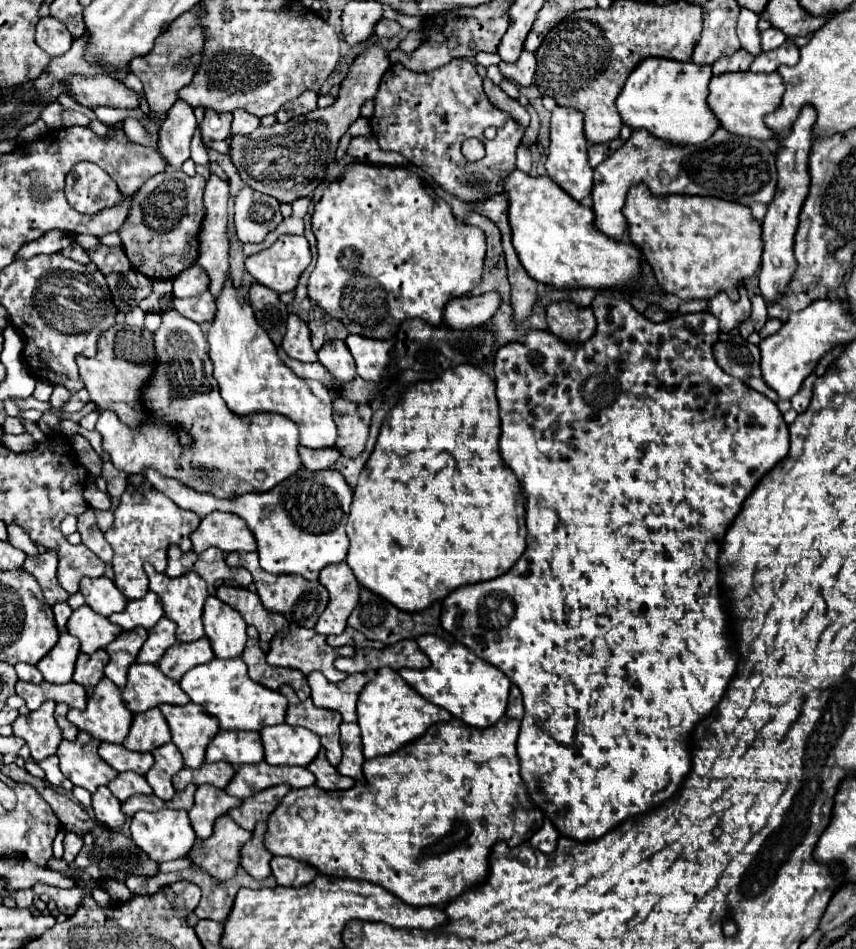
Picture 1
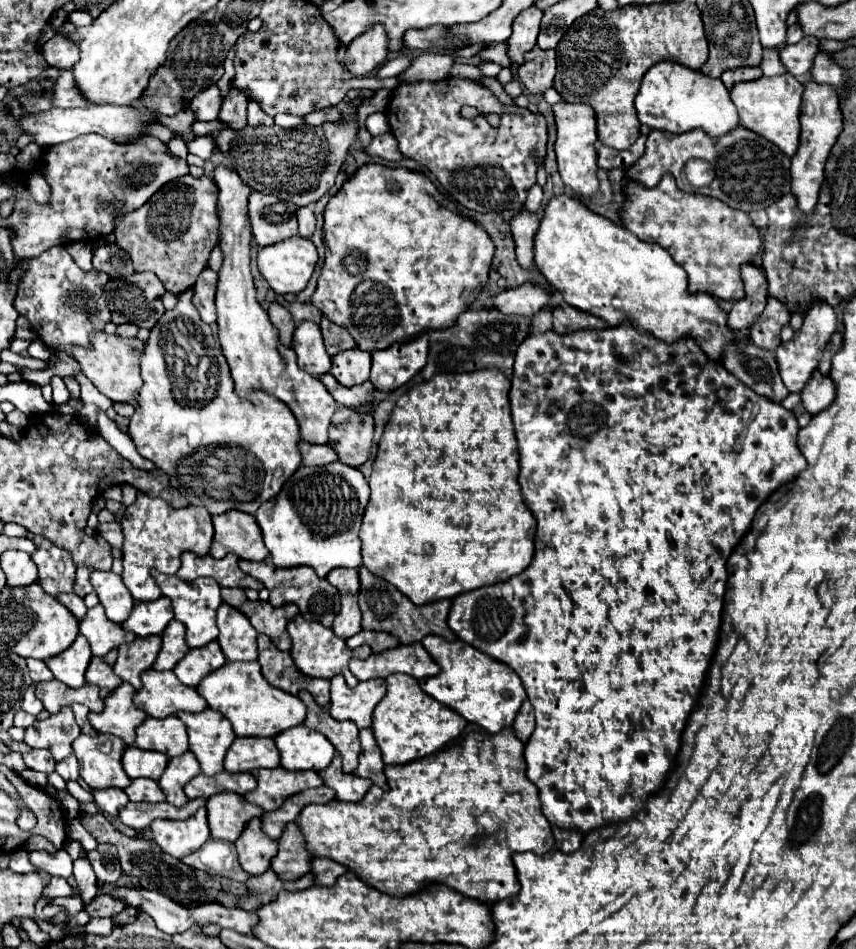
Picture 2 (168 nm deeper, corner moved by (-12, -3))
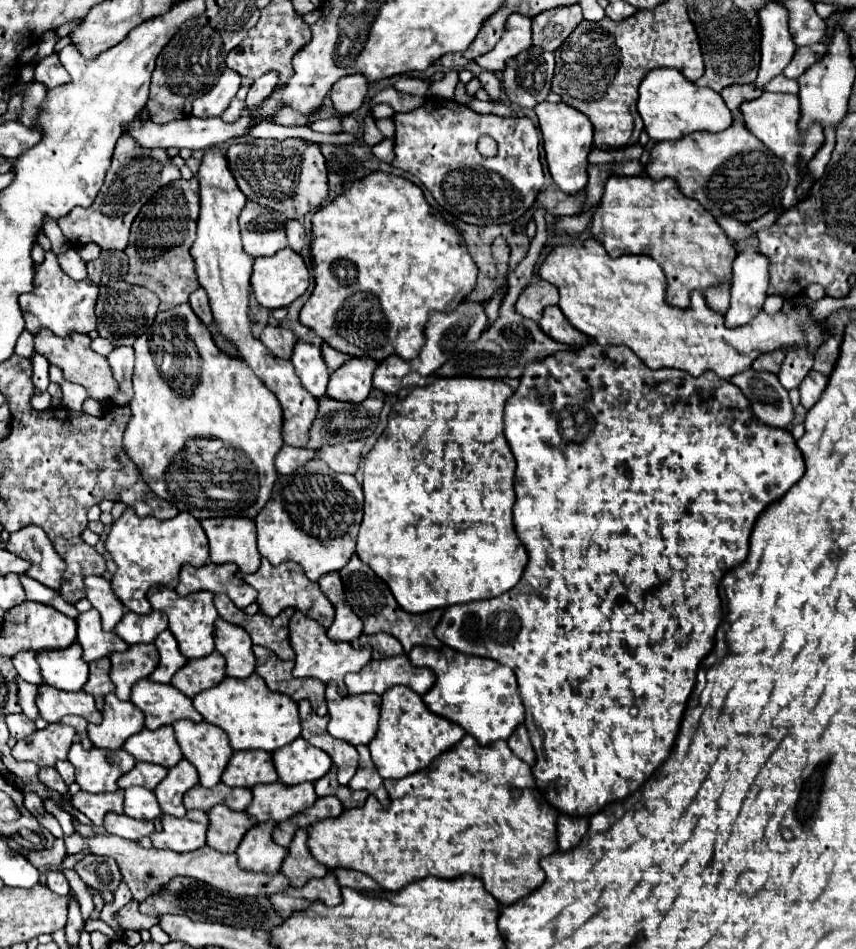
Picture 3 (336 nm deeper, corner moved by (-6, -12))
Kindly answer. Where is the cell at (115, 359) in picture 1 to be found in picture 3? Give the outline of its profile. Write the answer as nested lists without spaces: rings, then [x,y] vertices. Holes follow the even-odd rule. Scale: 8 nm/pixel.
[[[39,329],[39,333],[35,335],[35,353],[43,355],[49,365],[55,365],[63,371],[63,379],[77,383],[81,387],[85,387],[85,391],[89,393],[89,397],[101,401],[101,399],[113,399],[117,393],[117,381],[113,379],[111,367],[107,363],[105,357],[97,355],[91,347],[89,347],[91,339],[87,335],[79,335],[79,333],[71,333],[69,339],[57,337],[55,333],[49,333],[49,329]]]

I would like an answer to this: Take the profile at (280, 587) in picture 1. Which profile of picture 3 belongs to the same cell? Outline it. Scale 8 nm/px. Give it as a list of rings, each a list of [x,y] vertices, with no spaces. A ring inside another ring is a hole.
[[[263,559],[257,573],[243,575],[241,579],[245,583],[249,583],[257,591],[257,603],[259,603],[259,607],[261,607],[261,611],[265,615],[275,617],[279,611],[283,611],[287,607],[293,607],[293,609],[299,609],[299,611],[307,613],[309,617],[315,617],[315,621],[319,621],[325,629],[331,627],[335,609],[333,609],[331,601],[321,593],[319,585],[315,581],[307,579],[307,575],[303,573],[301,565],[295,565],[291,561],[287,561],[283,565],[271,565],[267,559]]]

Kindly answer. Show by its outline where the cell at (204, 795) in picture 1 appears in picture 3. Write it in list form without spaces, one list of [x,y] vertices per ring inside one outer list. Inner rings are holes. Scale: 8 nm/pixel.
[[[217,805],[209,811],[209,829],[207,829],[207,845],[217,849],[219,853],[233,853],[243,835],[257,823],[247,813],[235,813],[225,805]]]

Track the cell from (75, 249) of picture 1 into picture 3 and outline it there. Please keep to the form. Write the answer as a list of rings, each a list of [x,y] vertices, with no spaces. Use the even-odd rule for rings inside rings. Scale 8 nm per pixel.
[[[67,249],[67,251],[61,253],[57,259],[59,259],[61,269],[63,269],[71,279],[75,279],[75,281],[79,281],[79,279],[87,279],[85,263],[83,263],[83,259],[79,257],[79,253],[77,253],[75,249]]]

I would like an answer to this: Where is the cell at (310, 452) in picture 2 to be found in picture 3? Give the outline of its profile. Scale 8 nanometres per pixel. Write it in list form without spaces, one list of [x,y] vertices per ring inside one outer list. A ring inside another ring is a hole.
[[[283,445],[275,457],[275,469],[279,475],[291,475],[299,465],[305,465],[315,455],[317,453],[311,453],[309,449],[303,449],[303,447]]]

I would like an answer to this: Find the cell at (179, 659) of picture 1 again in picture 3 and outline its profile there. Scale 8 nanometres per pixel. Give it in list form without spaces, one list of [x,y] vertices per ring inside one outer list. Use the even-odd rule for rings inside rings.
[[[213,651],[207,657],[191,659],[183,669],[175,673],[171,679],[171,685],[177,687],[183,695],[195,697],[199,691],[205,691],[209,687],[215,687],[225,679],[225,663],[221,653]]]

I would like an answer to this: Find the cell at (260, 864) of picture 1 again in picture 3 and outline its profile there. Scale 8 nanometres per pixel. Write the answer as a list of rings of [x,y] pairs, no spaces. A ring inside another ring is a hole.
[[[299,829],[299,833],[295,835],[289,847],[289,857],[287,861],[283,861],[281,873],[287,875],[293,887],[303,887],[309,879],[321,879],[329,873],[329,869],[319,861],[315,861],[315,857],[311,855],[307,847],[307,839],[309,839],[307,831]]]

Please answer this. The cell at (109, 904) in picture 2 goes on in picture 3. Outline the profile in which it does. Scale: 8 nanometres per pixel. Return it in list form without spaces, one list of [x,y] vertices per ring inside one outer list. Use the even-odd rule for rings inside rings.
[[[133,899],[121,908],[117,913],[116,919],[123,930],[133,930],[137,933],[149,931],[153,925],[157,925],[157,917],[147,917],[139,911],[139,903]]]

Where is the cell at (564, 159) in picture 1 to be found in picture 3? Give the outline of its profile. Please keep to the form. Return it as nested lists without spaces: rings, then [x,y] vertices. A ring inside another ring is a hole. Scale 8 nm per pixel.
[[[549,101],[539,103],[535,107],[535,113],[539,117],[539,127],[543,133],[545,161],[555,185],[565,193],[583,191],[587,185],[587,165],[589,165],[587,155],[593,147],[593,125],[589,117],[585,117],[577,109],[571,109],[565,103],[549,103]]]

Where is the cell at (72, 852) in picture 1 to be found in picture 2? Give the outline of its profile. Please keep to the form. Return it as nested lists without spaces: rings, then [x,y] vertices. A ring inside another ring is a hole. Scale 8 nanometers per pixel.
[[[79,856],[73,864],[73,876],[79,884],[79,890],[81,890],[81,898],[83,898],[83,904],[87,904],[89,900],[93,900],[97,896],[97,878],[95,878],[95,872],[87,860],[87,856]]]

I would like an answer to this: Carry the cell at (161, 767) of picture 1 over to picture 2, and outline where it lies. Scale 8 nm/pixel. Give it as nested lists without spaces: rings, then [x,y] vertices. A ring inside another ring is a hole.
[[[187,750],[185,754],[181,754],[177,758],[171,758],[159,780],[159,786],[165,792],[167,802],[173,806],[183,806],[187,802],[183,786],[191,778],[195,778],[199,772],[201,772],[199,762],[191,750]]]

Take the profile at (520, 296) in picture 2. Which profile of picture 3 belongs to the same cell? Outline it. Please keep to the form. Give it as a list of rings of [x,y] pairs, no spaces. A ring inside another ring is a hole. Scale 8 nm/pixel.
[[[537,281],[537,283],[529,285],[529,287],[521,293],[515,309],[517,309],[523,317],[533,319],[533,321],[539,321],[539,317],[543,315],[543,309],[545,309],[547,305],[555,305],[557,301],[559,301],[557,287],[551,285],[551,283],[547,283],[547,281]]]

